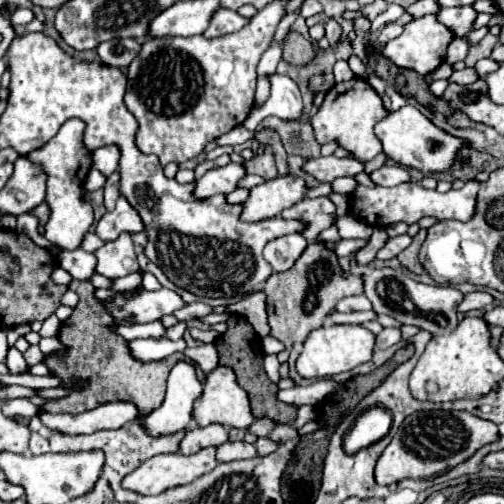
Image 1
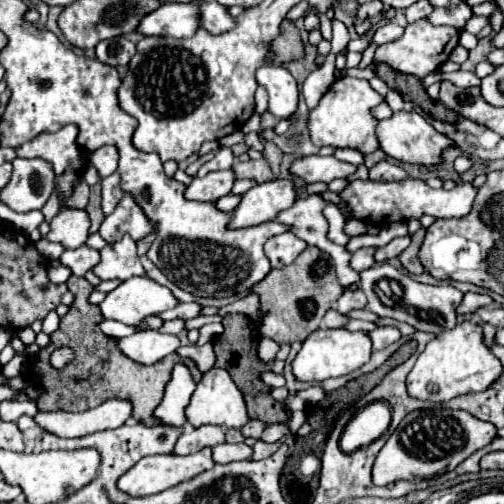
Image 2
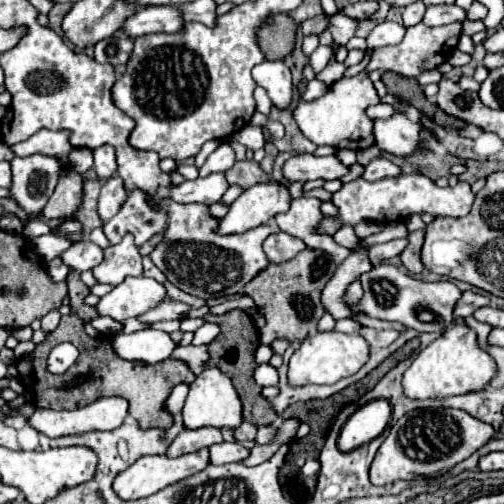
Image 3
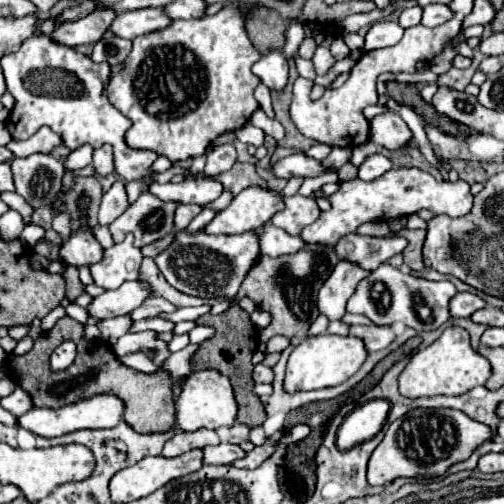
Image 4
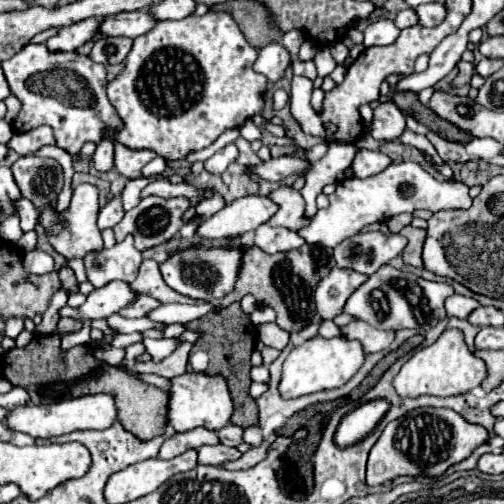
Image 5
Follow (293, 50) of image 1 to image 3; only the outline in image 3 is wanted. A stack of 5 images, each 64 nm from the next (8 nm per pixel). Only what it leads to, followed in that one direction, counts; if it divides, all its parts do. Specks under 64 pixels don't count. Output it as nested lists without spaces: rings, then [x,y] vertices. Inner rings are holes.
[[[278,14],[268,26],[260,28],[258,44],[268,60],[284,60],[296,44],[296,22],[288,14]]]

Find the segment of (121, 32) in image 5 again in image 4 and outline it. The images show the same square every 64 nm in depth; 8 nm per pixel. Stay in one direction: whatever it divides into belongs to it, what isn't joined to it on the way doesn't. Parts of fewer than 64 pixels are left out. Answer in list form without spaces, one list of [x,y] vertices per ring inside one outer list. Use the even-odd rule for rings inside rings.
[[[142,8],[142,10],[136,10],[136,12],[118,14],[116,20],[112,22],[110,30],[114,34],[118,34],[120,38],[134,40],[136,36],[156,32],[160,28],[168,28],[168,24],[172,24],[172,20],[168,20],[168,16],[164,16],[164,10]]]

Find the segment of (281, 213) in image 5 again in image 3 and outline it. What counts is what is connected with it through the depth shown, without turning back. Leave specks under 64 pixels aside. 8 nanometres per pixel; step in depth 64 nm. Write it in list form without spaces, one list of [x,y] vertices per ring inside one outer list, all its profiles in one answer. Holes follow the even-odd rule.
[[[302,196],[302,198],[292,200],[290,210],[284,214],[276,214],[274,220],[284,232],[300,238],[308,248],[324,250],[332,256],[332,260],[336,264],[342,264],[352,252],[348,248],[336,244],[332,240],[332,236],[316,232],[316,224],[320,224],[320,220],[324,218],[320,212],[320,206],[322,206],[322,202],[318,198]]]

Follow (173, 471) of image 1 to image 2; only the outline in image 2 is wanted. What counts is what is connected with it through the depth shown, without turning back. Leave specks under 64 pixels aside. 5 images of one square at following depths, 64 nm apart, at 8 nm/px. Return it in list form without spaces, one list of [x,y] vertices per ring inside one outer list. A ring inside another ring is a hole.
[[[202,448],[196,454],[188,454],[188,456],[178,456],[178,454],[164,454],[164,456],[146,456],[142,458],[136,466],[132,466],[120,480],[118,480],[118,488],[130,496],[150,496],[150,494],[158,494],[166,488],[172,488],[184,480],[190,480],[206,470],[212,470],[214,460],[212,460],[212,448]]]

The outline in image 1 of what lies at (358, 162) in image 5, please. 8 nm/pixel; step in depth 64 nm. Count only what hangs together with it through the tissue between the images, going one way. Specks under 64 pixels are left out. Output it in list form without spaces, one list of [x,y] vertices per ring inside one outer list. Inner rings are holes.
[[[382,166],[380,170],[372,172],[370,178],[374,180],[374,184],[378,186],[396,186],[396,184],[404,184],[410,180],[410,174],[406,168],[402,166]]]

